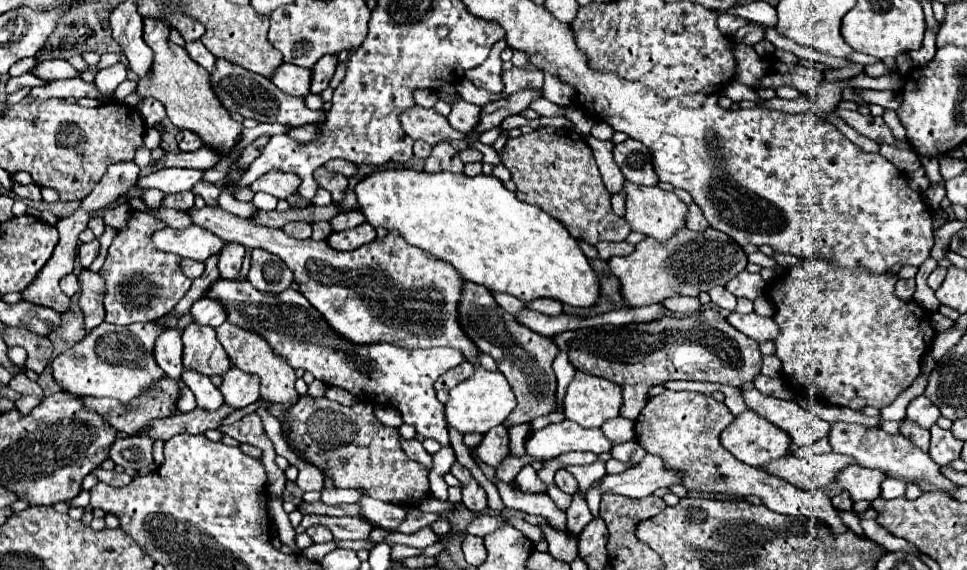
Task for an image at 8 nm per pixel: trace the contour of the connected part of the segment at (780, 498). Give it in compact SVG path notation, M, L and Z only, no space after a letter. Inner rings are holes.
M664 391L662 395L648 399L646 407L640 411L640 417L636 419L636 441L648 453L654 453L654 455L662 457L664 463L668 463L668 467L678 469L684 475L684 487L688 487L690 491L732 493L732 495L740 495L740 497L758 495L758 497L764 499L764 505L772 511L778 511L778 513L784 513L784 515L802 515L802 517L808 517L808 519L824 521L836 533L848 531L848 525L844 525L842 517L832 507L830 497L826 493L796 489L796 487L780 481L774 475L766 475L764 471L760 471L756 467L748 467L746 463L740 463L738 459L732 459L732 453L724 451L724 447L720 445L720 433L730 423L732 423L732 413L728 411L728 407L724 403L714 401L712 395L702 395L702 393L694 393L694 391Z

